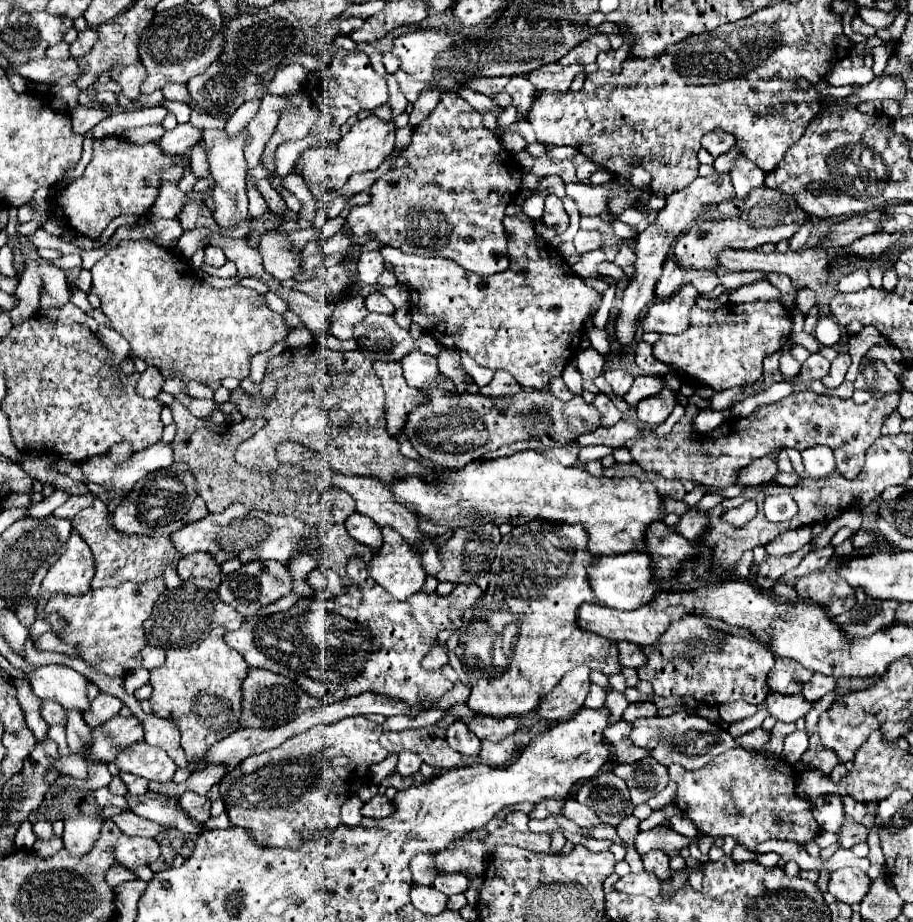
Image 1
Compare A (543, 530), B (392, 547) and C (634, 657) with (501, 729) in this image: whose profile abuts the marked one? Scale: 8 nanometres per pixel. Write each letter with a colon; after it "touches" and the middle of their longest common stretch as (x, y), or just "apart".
A: touches (494, 716)
B: apart
C: apart

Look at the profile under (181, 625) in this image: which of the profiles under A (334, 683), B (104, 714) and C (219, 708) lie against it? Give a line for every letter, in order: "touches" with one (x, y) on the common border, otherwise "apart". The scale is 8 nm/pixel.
A: touches (237, 628)
B: apart
C: touches (211, 630)

